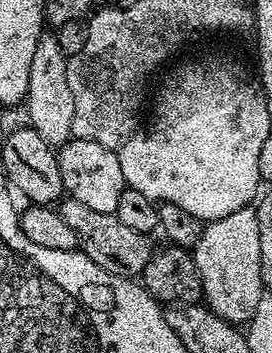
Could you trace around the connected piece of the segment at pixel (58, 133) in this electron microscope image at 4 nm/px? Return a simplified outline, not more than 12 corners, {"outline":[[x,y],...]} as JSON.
{"outline":[[36,42],[24,109],[52,146],[72,139],[68,57]]}

